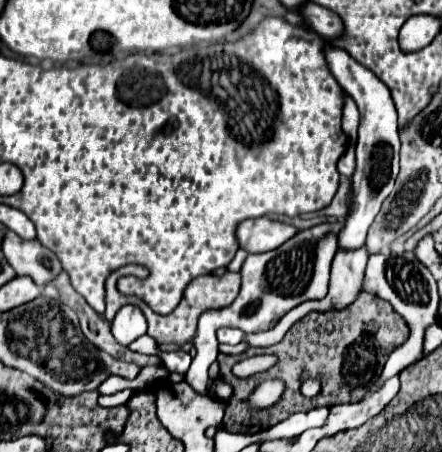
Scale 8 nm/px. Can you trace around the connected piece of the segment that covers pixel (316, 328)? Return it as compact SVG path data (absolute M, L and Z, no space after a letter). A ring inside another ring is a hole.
M358 293L358 299L344 307L344 309L334 309L326 313L308 313L304 319L294 323L286 337L274 345L274 347L260 347L260 351L244 351L242 355L218 355L220 363L220 379L232 385L234 393L226 401L226 413L224 413L224 427L226 431L232 433L258 433L262 429L268 429L276 425L278 421L284 421L292 413L298 411L308 411L316 409L322 405L332 405L332 403L356 403L360 401L370 387L378 381L384 363L394 347L404 343L408 339L408 325L406 321L386 303L384 299L378 299L378 295L372 293ZM262 353L274 353L278 355L278 363L266 371L266 373L256 373L248 379L238 379L232 375L232 365L252 357L252 355L262 355ZM310 375L310 379L318 379L322 383L322 389L316 397L306 399L300 391L302 381ZM266 379L282 379L286 383L286 391L274 407L268 407L266 411L250 411L250 395L258 383Z

